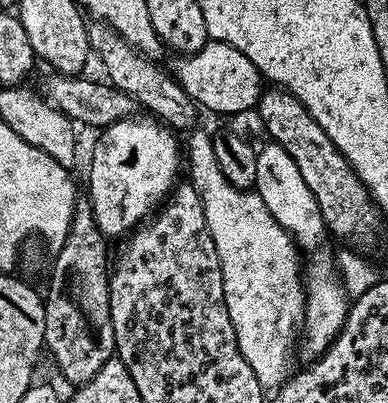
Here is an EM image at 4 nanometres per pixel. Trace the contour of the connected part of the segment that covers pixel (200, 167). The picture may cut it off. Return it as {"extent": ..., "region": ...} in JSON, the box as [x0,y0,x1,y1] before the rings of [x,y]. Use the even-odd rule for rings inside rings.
{"extent":[186,127,304,387],"region":[[[196,127],[187,134],[186,169],[192,172],[190,184],[200,195],[200,202],[206,215],[206,227],[214,239],[214,247],[218,247],[218,259],[222,263],[222,283],[224,284],[224,302],[228,308],[230,319],[234,323],[234,331],[238,339],[238,347],[250,363],[254,375],[265,387],[276,387],[285,380],[288,369],[288,348],[292,345],[292,336],[297,336],[298,322],[304,312],[304,290],[302,288],[302,265],[296,262],[298,246],[289,237],[288,232],[273,219],[270,211],[255,191],[236,189],[222,175],[218,167],[218,159],[214,159],[212,133]]]}

